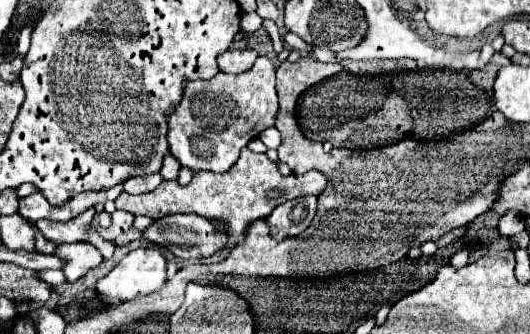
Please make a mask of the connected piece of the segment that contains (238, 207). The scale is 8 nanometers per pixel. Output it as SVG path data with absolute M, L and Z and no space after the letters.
M243 148L237 164L233 164L223 174L203 170L203 172L195 174L187 186L181 186L177 180L169 180L169 182L161 182L153 192L145 192L145 194L137 194L137 196L121 192L119 198L115 200L115 206L119 210L131 212L133 216L147 216L153 220L163 218L167 214L177 214L177 212L199 214L207 220L223 220L227 224L229 236L233 236L233 240L241 240L241 236L251 220L267 218L273 212L273 208L277 208L285 200L297 198L301 194L317 196L317 192L323 192L325 184L327 184L325 176L315 170L311 170L303 176L297 176L297 174L283 176L279 172L277 164L267 158L267 154L255 154L247 148Z

